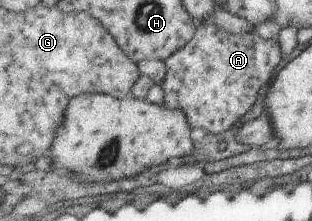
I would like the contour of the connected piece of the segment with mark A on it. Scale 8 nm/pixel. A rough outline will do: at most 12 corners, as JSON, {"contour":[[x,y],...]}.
{"contour":[[198,23],[164,107],[226,133],[280,63],[276,39]]}

